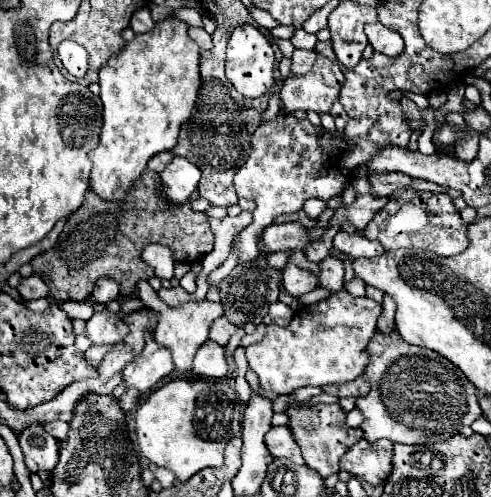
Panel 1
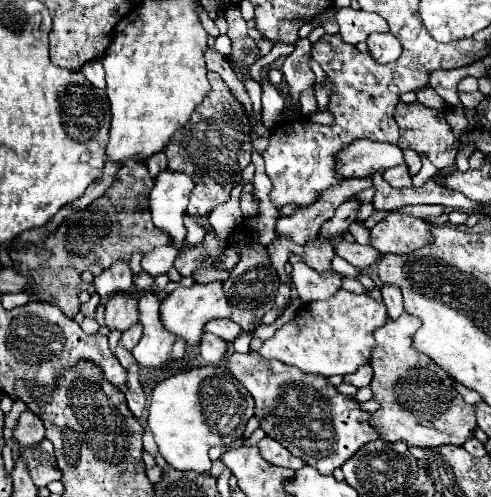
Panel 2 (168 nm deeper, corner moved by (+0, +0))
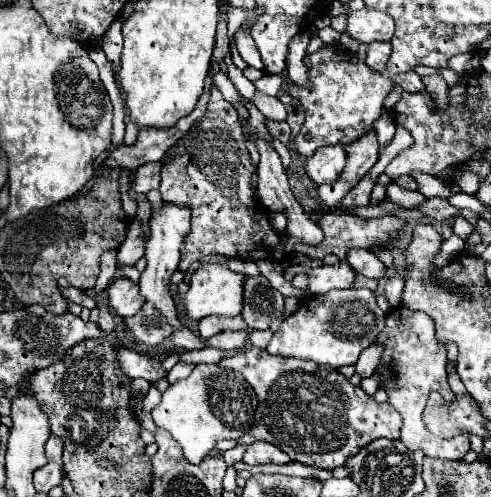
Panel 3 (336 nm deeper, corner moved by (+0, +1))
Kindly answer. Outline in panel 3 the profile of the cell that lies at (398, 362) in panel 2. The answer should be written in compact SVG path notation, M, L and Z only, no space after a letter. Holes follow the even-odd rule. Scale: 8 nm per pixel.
M397 307L387 315L385 331L381 331L381 339L377 343L385 343L385 353L377 371L381 373L381 385L389 395L389 403L403 415L403 443L409 449L421 449L427 457L439 459L463 459L469 451L469 435L459 435L453 439L441 439L429 433L423 423L423 411L427 405L427 397L431 391L441 391L445 399L453 401L451 389L447 389L447 349L435 337L433 319L425 313L409 311L407 307Z

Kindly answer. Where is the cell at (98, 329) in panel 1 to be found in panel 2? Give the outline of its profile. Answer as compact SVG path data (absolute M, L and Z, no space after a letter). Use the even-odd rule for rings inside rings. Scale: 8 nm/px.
M133 294L113 296L105 306L105 326L109 330L125 332L137 322L137 300Z

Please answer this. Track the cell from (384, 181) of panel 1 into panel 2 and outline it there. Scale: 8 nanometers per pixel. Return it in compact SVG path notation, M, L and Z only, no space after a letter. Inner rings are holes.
M389 168L389 170L383 172L383 178L393 188L409 188L409 186L413 186L407 168Z

